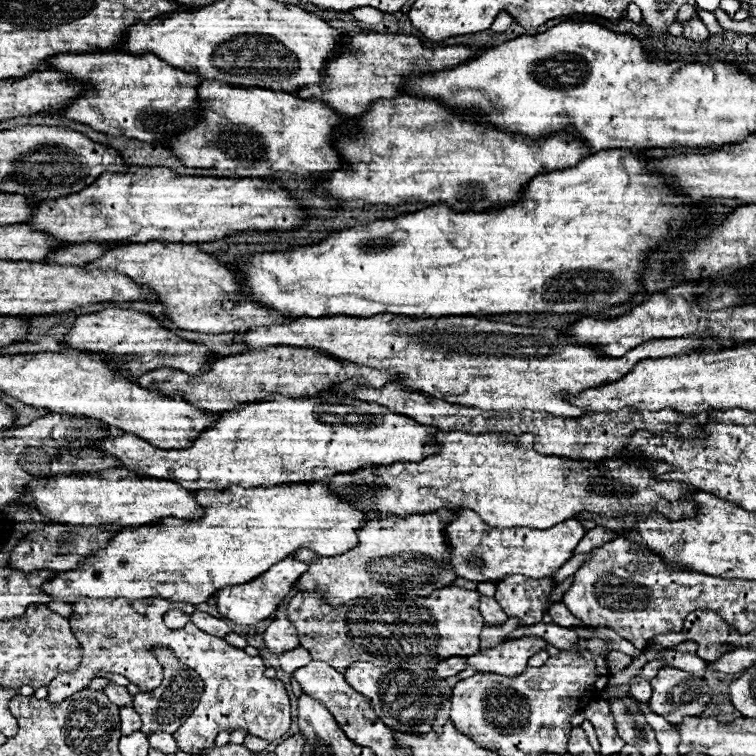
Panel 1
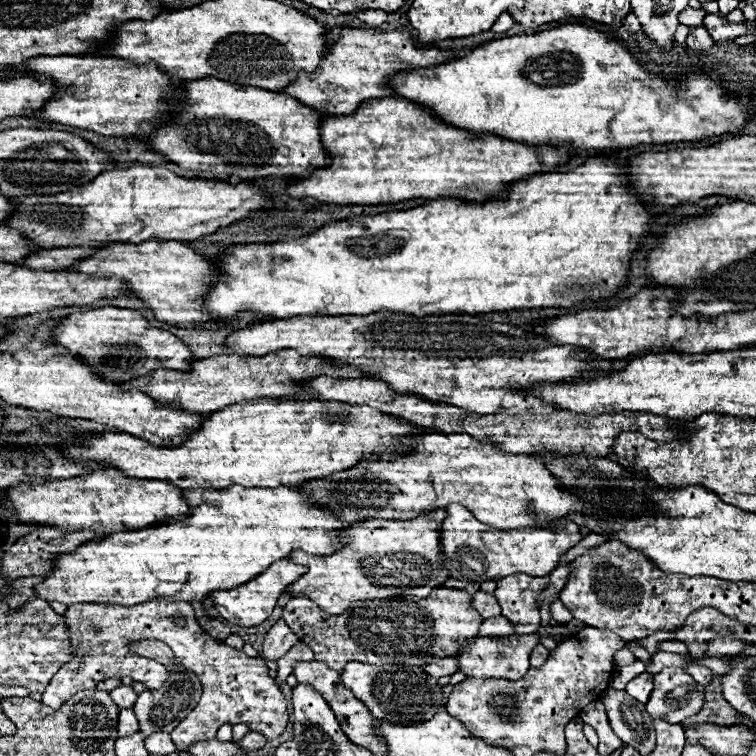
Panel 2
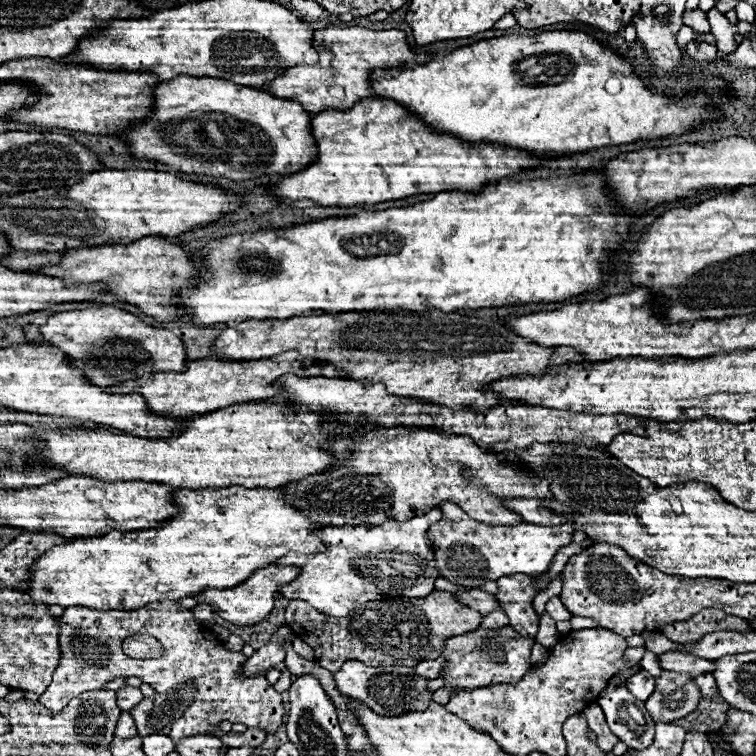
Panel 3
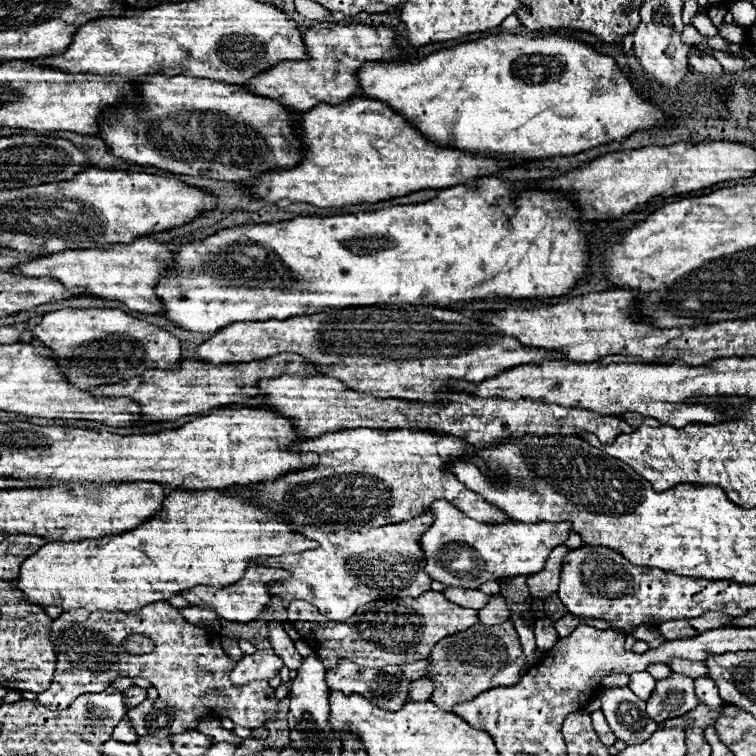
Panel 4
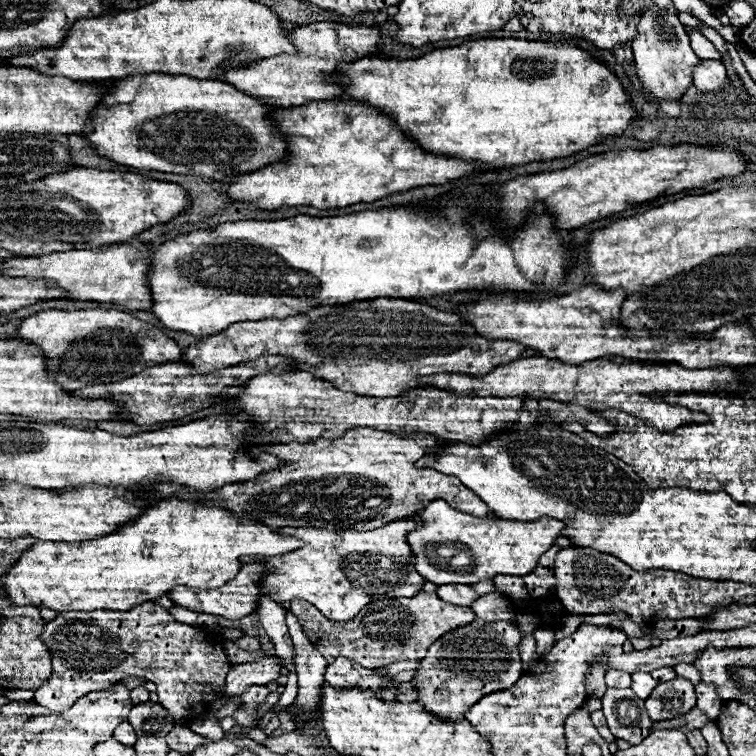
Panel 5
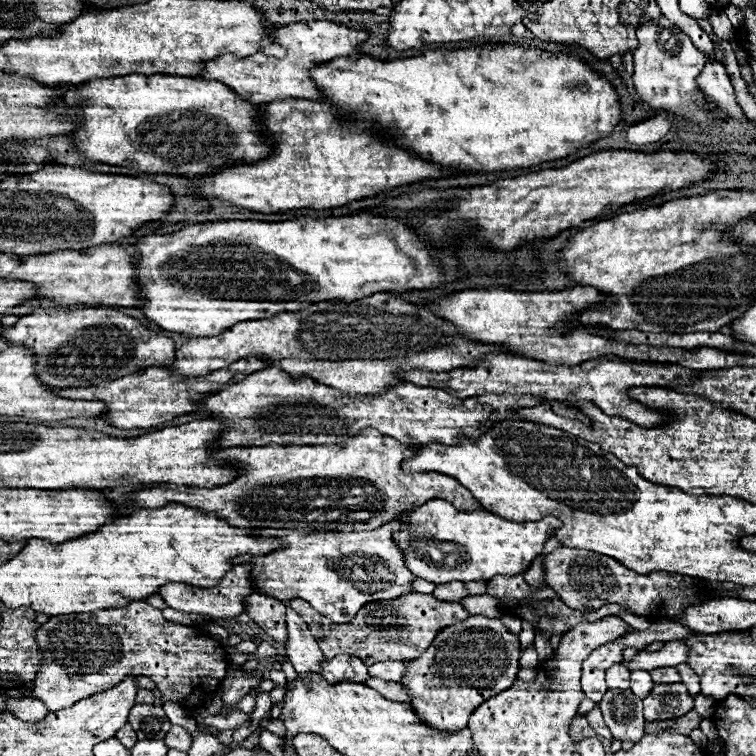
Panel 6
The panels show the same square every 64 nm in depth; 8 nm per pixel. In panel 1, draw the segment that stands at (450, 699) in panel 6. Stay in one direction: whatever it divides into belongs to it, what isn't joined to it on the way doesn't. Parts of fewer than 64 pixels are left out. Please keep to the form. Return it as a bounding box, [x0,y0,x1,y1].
[468,638,546,676]

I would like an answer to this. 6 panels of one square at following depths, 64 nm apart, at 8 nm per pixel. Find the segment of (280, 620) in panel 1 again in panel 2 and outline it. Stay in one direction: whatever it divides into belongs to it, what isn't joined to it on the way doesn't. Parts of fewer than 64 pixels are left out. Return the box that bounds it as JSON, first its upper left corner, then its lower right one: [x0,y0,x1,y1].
[260,618,298,662]

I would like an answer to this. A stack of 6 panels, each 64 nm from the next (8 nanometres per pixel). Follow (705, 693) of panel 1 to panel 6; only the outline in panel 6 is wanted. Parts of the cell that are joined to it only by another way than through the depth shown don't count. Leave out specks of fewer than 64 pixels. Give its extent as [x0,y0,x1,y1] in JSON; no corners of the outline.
[644,682,694,720]

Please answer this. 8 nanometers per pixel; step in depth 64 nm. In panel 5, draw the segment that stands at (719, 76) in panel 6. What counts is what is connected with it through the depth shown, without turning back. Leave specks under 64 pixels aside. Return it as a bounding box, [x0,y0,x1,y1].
[694,60,728,92]

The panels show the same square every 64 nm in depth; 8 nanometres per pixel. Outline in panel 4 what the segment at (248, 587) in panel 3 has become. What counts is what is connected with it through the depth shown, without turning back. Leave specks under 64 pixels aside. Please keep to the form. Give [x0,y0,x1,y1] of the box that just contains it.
[182,566,290,622]

